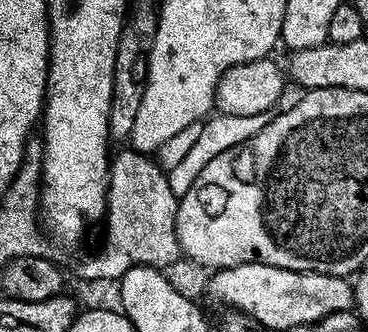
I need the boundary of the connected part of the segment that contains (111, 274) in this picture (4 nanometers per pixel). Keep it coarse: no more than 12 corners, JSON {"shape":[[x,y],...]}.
{"shape":[[153,157],[111,159],[104,248],[84,280],[182,256],[178,201]]}

